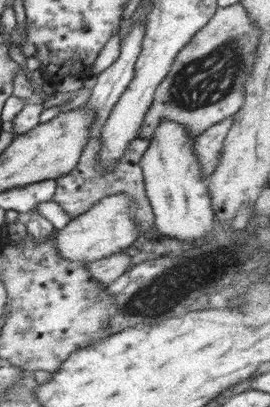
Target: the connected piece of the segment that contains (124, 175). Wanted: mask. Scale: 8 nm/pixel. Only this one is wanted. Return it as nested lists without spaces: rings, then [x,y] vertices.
[[[91,137],[87,141],[86,148],[83,150],[75,169],[55,180],[56,189],[51,201],[58,204],[70,218],[74,218],[78,217],[79,214],[86,213],[92,205],[98,204],[106,197],[126,194],[128,198],[132,199],[135,225],[142,234],[144,230],[150,228],[150,217],[152,216],[150,205],[145,197],[143,166],[140,164],[146,150],[146,139],[136,138],[136,140],[131,141],[126,153],[110,171],[100,169],[99,157],[102,150],[103,140]]]

